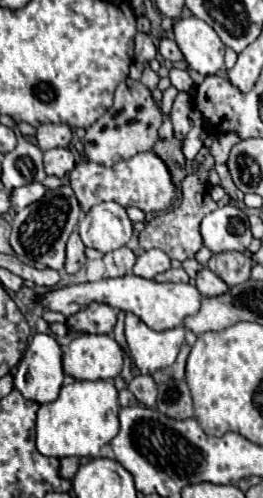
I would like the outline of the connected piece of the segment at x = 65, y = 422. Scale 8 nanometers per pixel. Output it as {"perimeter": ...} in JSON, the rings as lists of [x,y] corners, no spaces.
{"perimeter":[[[74,381],[72,385],[64,385],[60,395],[52,403],[44,403],[38,409],[36,419],[36,447],[46,457],[80,457],[92,459],[98,457],[100,447],[110,443],[110,439],[118,433],[118,391],[110,381]]]}

